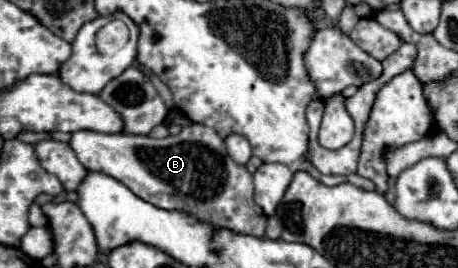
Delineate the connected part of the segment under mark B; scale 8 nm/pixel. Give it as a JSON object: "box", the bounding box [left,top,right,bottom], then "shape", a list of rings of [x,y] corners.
{"box":[69,124,267,236],"shape":[[[191,124],[191,126],[185,126],[181,134],[167,136],[161,140],[155,140],[151,136],[137,136],[137,134],[101,134],[91,130],[77,130],[71,134],[69,146],[73,148],[79,162],[87,170],[103,172],[121,180],[139,198],[159,208],[187,210],[191,214],[197,214],[197,218],[211,222],[217,228],[229,228],[239,234],[265,236],[267,216],[253,200],[253,176],[247,172],[245,166],[237,166],[231,160],[231,156],[225,150],[223,138],[213,128]]]}

